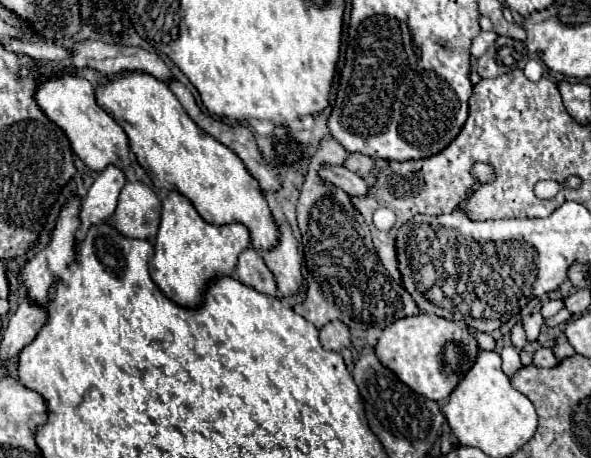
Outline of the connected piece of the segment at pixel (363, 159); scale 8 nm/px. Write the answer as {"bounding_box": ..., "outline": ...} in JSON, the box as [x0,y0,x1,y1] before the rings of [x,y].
{"bounding_box":[344,153,374,177],"outline":[[[348,153],[348,159],[346,159],[344,167],[348,167],[354,173],[360,173],[364,177],[364,175],[368,175],[372,171],[374,161],[372,161],[372,157],[362,155],[362,153]]]}

